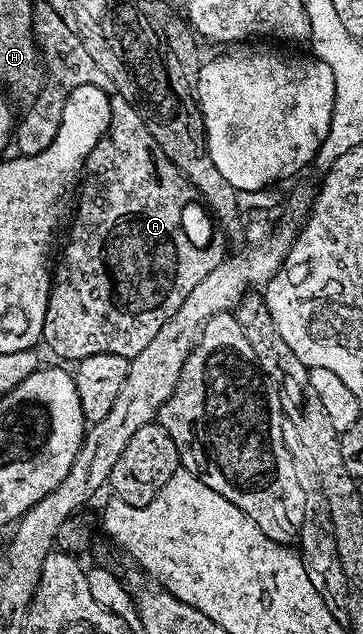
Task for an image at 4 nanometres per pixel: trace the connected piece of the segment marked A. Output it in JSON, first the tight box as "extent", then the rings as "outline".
{"extent":[33,17,228,364],"outline":[[[35,17],[33,32],[47,69],[46,81],[55,86],[51,94],[69,96],[73,88],[93,84],[111,97],[111,123],[97,148],[93,148],[87,158],[81,178],[81,193],[77,198],[79,211],[75,214],[67,247],[59,258],[59,267],[56,265],[53,270],[41,342],[57,357],[68,358],[71,364],[98,354],[112,354],[130,360],[144,350],[157,332],[161,332],[161,324],[165,324],[165,320],[185,304],[185,296],[189,296],[189,292],[193,292],[193,288],[197,288],[197,284],[201,284],[201,280],[205,280],[205,276],[223,262],[228,253],[228,243],[193,184],[179,180],[175,187],[167,186],[167,177],[173,174],[173,170],[161,152],[161,144],[153,140],[142,113],[119,94],[113,80],[97,68],[93,56],[85,52],[85,44],[81,44],[77,32],[69,28],[65,20],[46,17]]]}

